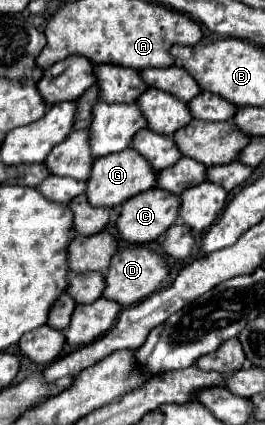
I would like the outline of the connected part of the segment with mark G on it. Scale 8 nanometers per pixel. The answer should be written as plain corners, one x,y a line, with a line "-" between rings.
127,148
125,152
107,154
107,156
93,160
93,170
87,180
85,194
87,194
91,206
115,208
115,206
121,206
131,196
153,188
155,180
157,180
157,172
151,168
151,164
141,154
137,154
133,148

